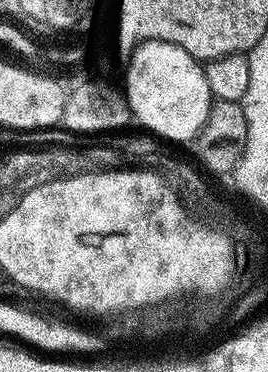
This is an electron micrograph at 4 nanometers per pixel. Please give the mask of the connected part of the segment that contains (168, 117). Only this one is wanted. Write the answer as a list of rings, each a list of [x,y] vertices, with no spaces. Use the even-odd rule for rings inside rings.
[[[152,44],[140,49],[132,64],[129,85],[126,90],[128,108],[132,111],[135,123],[140,123],[141,129],[155,134],[161,141],[176,142],[174,140],[195,141],[200,129],[208,121],[208,113],[214,101],[210,86],[207,84],[205,65],[192,56],[182,46],[177,44]]]

